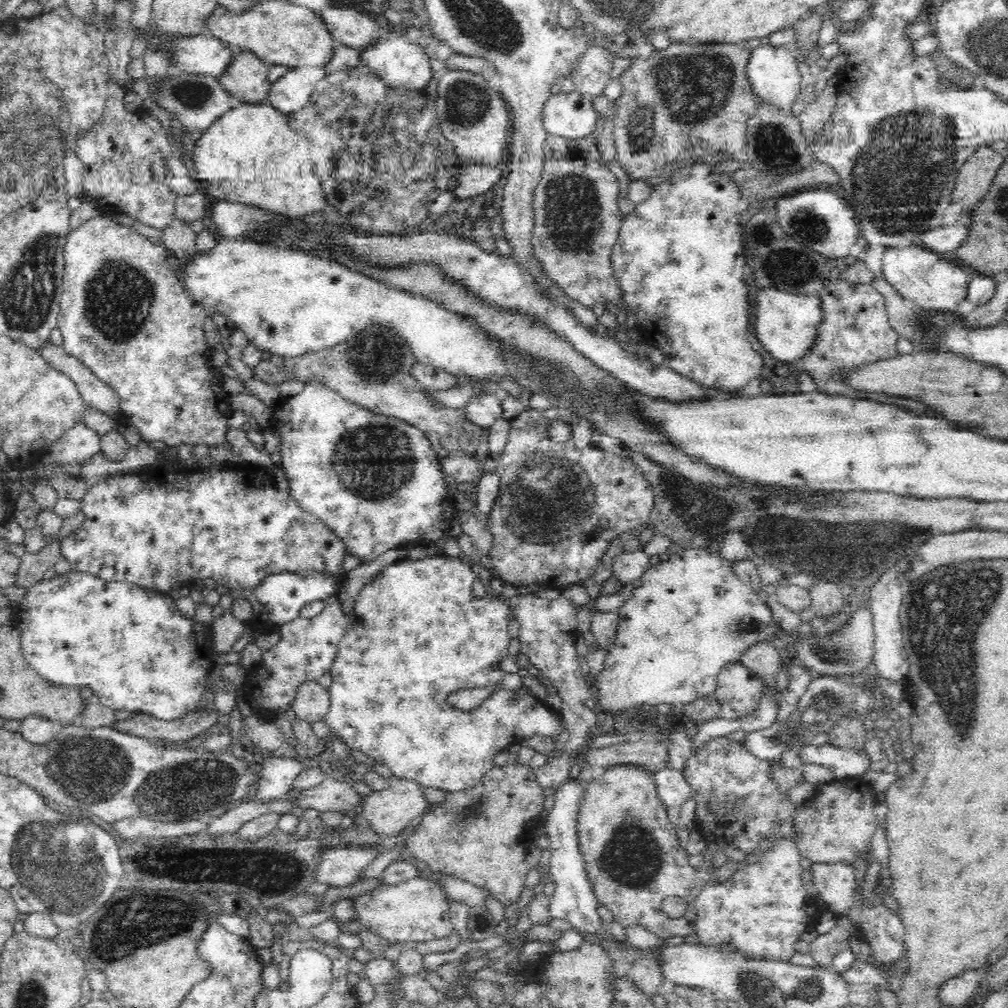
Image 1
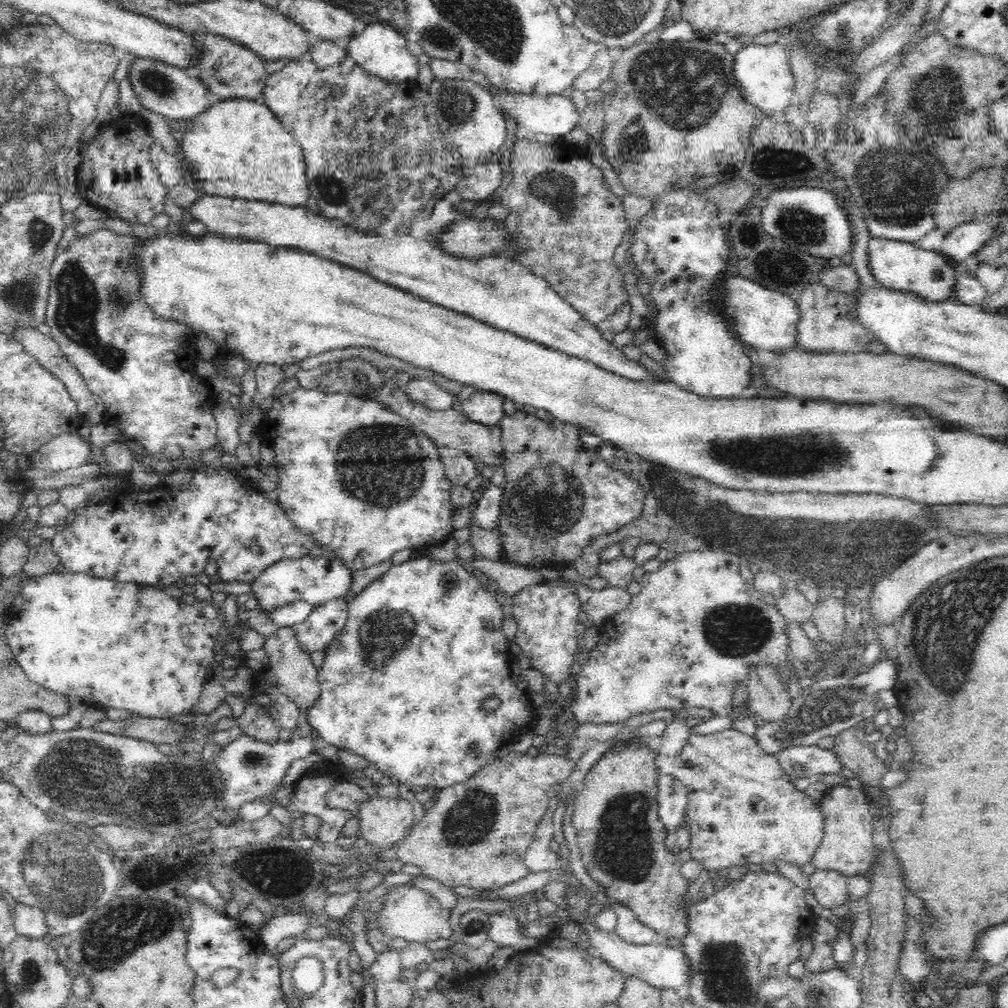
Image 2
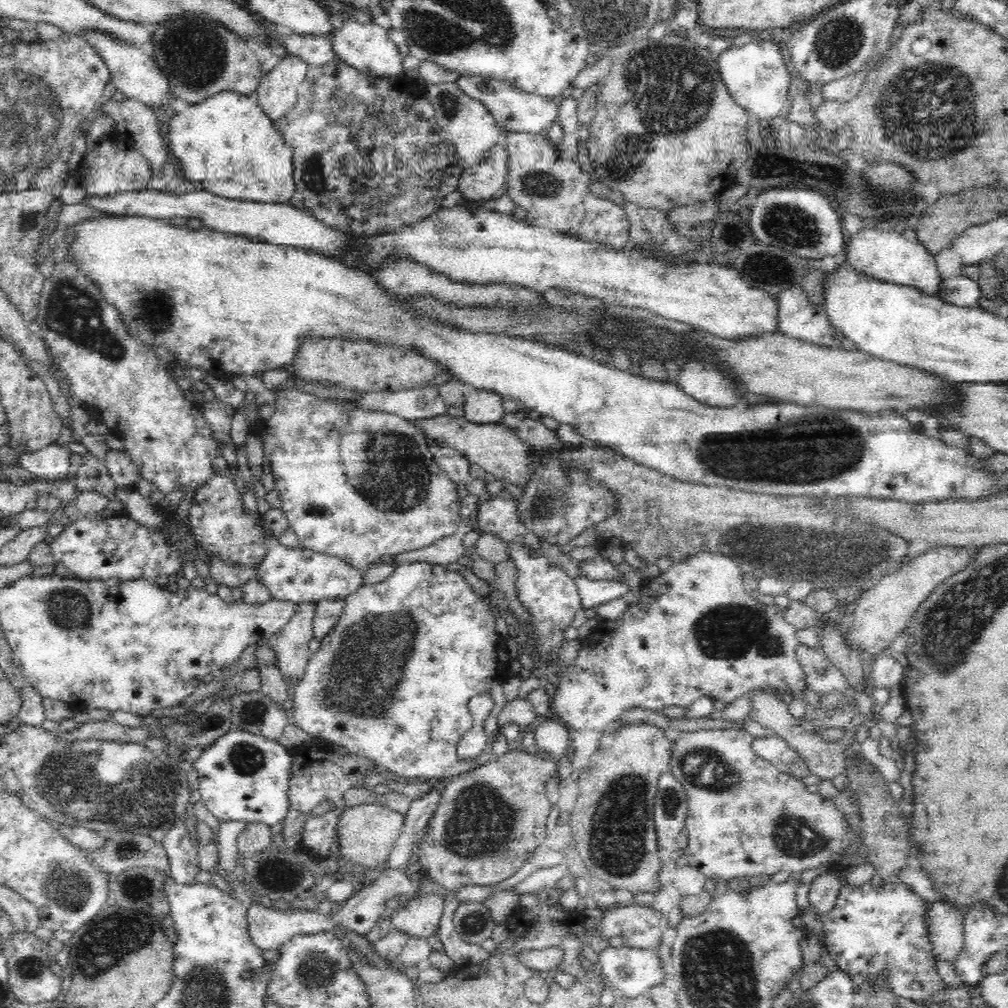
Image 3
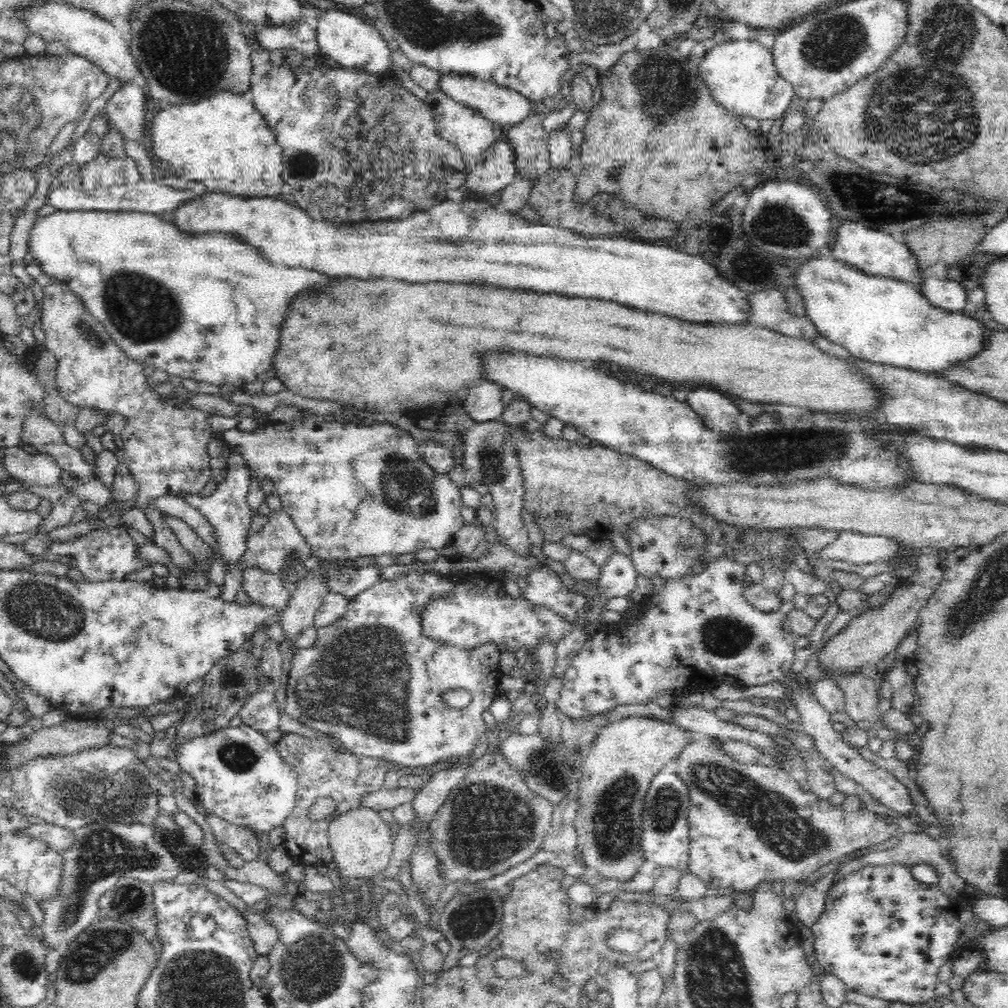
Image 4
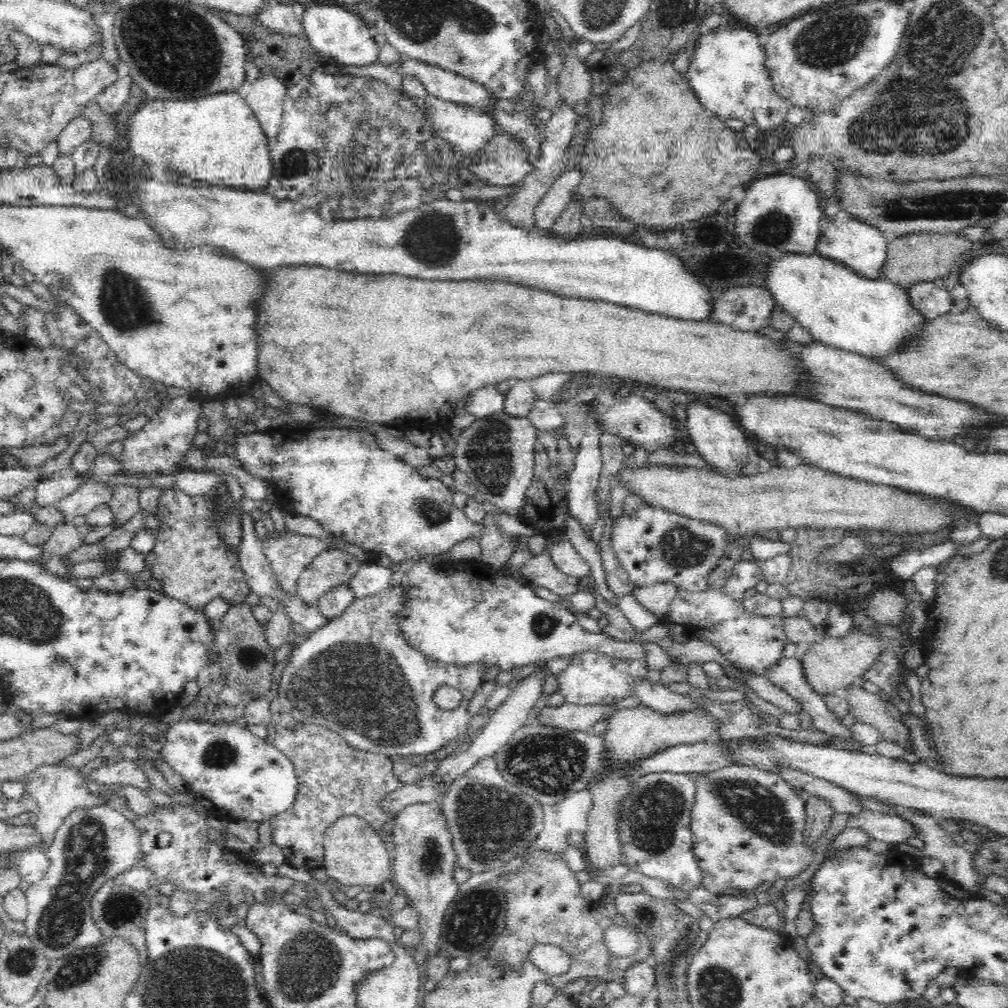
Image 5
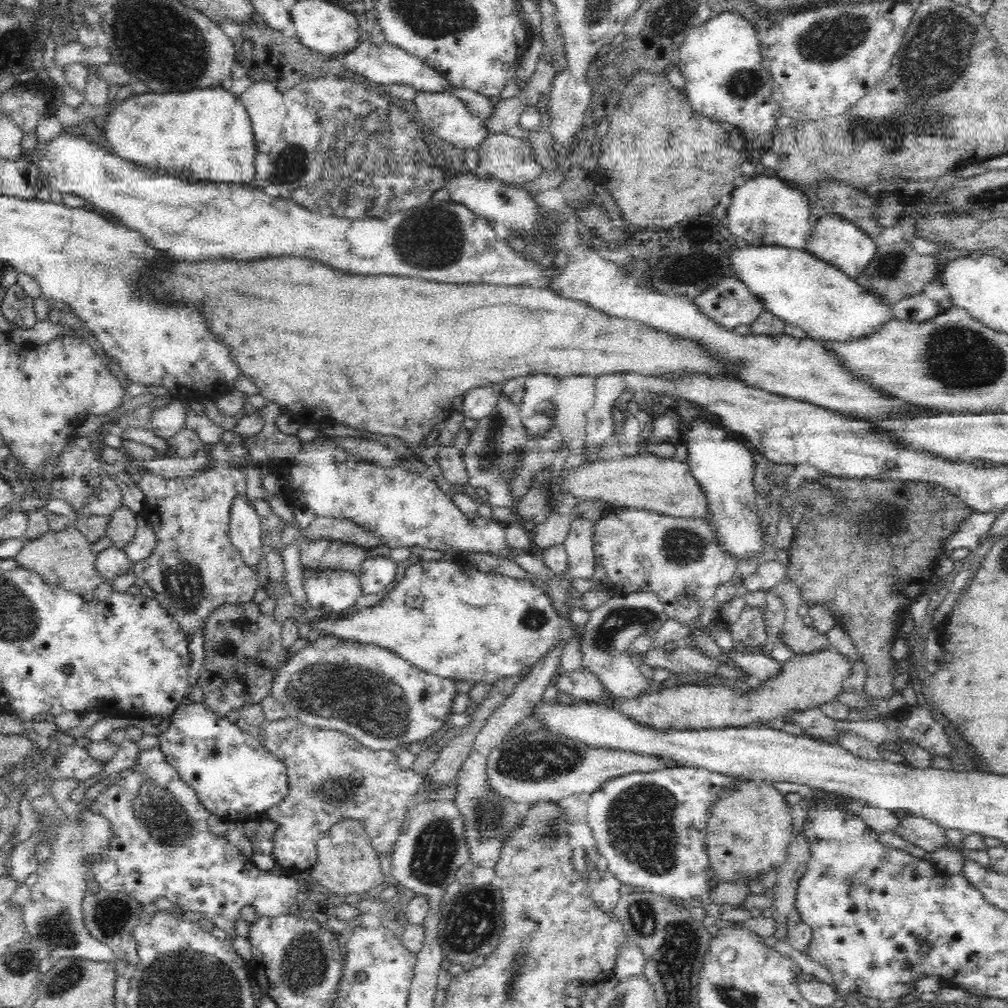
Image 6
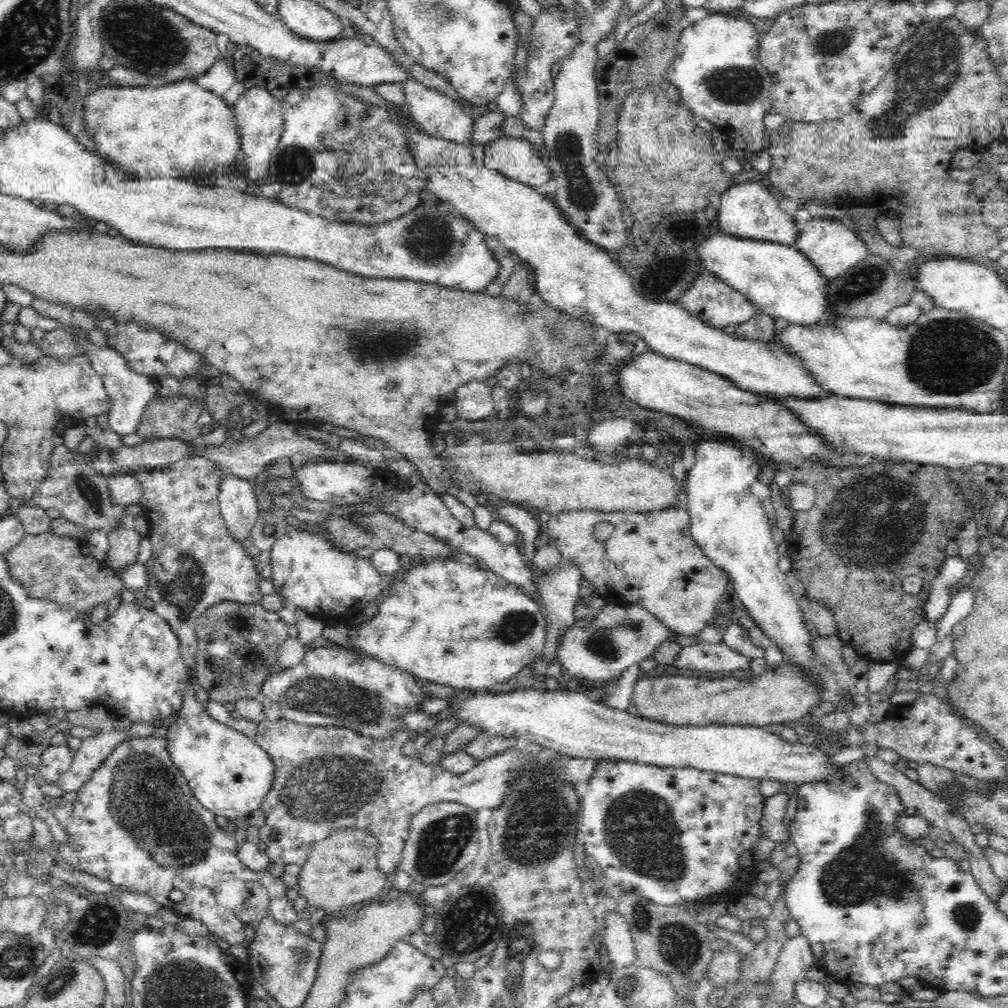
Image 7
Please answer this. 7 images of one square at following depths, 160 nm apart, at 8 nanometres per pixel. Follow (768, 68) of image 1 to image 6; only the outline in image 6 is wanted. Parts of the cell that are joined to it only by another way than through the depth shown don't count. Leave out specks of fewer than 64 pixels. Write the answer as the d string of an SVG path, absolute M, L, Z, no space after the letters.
M723 12L711 17L688 32L679 50L678 59L677 66L685 78L686 95L697 112L717 122L734 125L743 134L747 145L749 140L752 140L754 146L760 146L760 142L772 136L774 128L778 128L777 119L783 114L780 105L772 98L773 78L770 71L763 68L760 36L757 36L757 31L750 21L734 12Z

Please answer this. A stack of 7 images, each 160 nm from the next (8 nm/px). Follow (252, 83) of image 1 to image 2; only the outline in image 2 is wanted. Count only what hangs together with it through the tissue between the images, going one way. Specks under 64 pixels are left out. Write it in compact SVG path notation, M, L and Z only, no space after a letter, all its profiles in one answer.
M195 33L192 35L204 45L205 51L196 67L185 69L188 75L204 80L218 99L261 100L270 74L266 73L265 60L257 52L222 36Z

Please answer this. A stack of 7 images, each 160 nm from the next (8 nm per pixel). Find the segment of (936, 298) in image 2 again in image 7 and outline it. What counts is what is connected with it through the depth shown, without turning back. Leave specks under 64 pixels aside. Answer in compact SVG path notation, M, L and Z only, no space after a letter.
M813 216L807 220L792 246L802 251L829 279L838 278L840 274L844 274L844 272L855 267L869 255L868 247L857 235L856 229L848 227L838 219L826 217Z

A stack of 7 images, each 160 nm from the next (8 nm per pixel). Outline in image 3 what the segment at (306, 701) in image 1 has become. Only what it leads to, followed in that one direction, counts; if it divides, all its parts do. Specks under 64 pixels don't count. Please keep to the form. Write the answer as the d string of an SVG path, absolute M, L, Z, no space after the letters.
M300 603L298 613L290 622L267 639L267 644L276 652L274 665L283 674L290 689L298 686L306 676L316 605Z

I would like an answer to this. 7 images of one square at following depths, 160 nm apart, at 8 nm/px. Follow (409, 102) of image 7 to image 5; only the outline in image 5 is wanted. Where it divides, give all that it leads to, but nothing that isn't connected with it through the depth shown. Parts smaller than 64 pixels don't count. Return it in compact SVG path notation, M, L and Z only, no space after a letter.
M432 94L424 98L424 104L424 114L433 124L438 136L448 141L451 145L458 146L464 156L475 158L488 140L497 136L498 126L495 124L494 118L477 108L442 100L438 98L438 95Z

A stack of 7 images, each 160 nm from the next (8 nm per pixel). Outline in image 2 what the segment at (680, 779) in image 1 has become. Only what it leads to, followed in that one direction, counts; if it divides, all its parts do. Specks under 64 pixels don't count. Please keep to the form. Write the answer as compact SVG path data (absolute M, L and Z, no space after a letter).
M670 774L657 776L657 789L660 821L669 834L672 834L685 822L685 812L689 802L688 789L682 781Z

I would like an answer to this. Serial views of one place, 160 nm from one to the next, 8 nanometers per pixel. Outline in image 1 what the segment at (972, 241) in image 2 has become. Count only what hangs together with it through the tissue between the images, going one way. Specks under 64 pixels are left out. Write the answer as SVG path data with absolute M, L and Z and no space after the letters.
M958 222L952 225L940 225L919 235L919 244L938 254L955 251L963 243L968 225Z

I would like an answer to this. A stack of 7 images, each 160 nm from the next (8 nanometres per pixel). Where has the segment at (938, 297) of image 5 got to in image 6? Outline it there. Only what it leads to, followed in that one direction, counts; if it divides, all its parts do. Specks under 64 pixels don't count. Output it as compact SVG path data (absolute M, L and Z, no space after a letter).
M923 291L901 298L893 306L895 307L895 318L909 322L925 322L942 312L938 302L932 300Z

